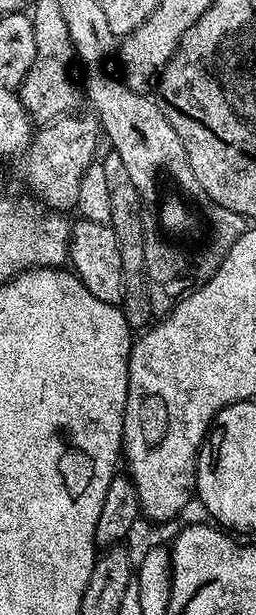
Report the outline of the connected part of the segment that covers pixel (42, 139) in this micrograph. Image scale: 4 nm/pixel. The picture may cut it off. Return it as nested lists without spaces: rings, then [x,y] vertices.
[[[76,117],[58,118],[40,128],[44,130],[37,129],[32,141],[18,158],[21,172],[33,186],[31,189],[57,212],[72,212],[77,209],[79,186],[76,184],[76,178],[82,180],[83,174],[93,164],[97,157],[96,141],[102,138],[102,127],[95,117]]]

